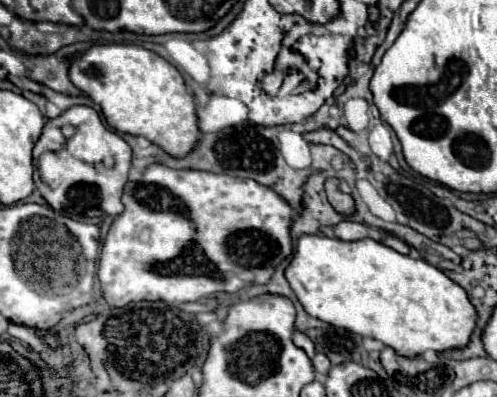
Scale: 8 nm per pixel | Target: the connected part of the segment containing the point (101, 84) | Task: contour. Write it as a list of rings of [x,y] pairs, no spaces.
[[[135,44],[93,46],[71,60],[69,78],[79,90],[83,90],[87,96],[91,96],[93,102],[101,106],[101,112],[113,130],[123,134],[143,136],[173,158],[185,158],[185,154],[189,154],[189,150],[197,146],[197,138],[201,132],[197,130],[197,110],[193,94],[187,90],[181,72],[159,54],[149,52]]]

